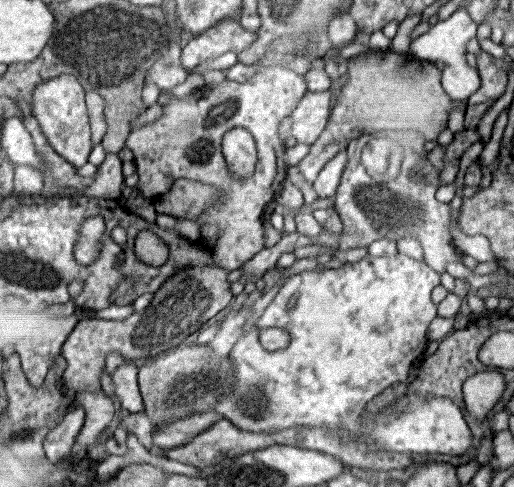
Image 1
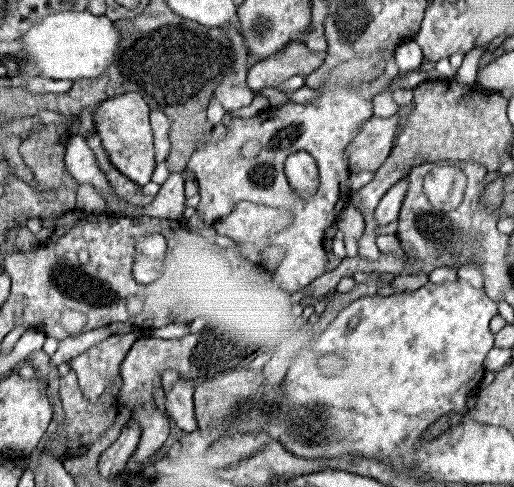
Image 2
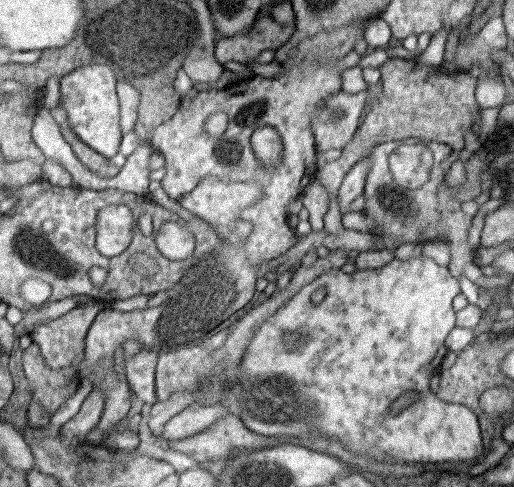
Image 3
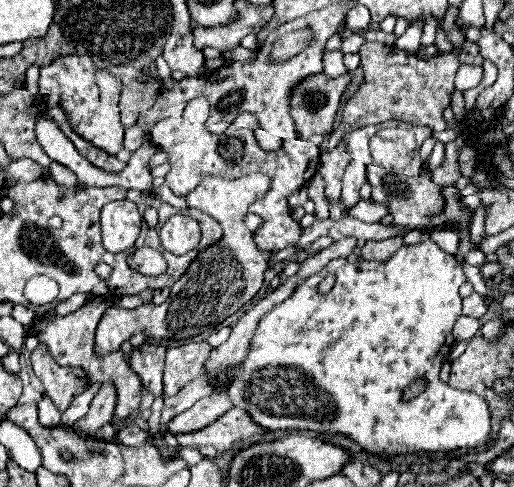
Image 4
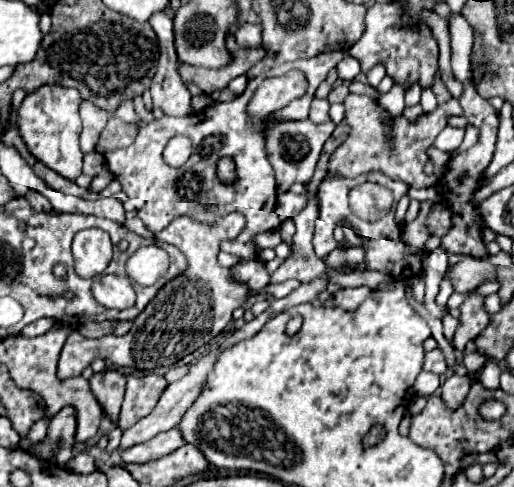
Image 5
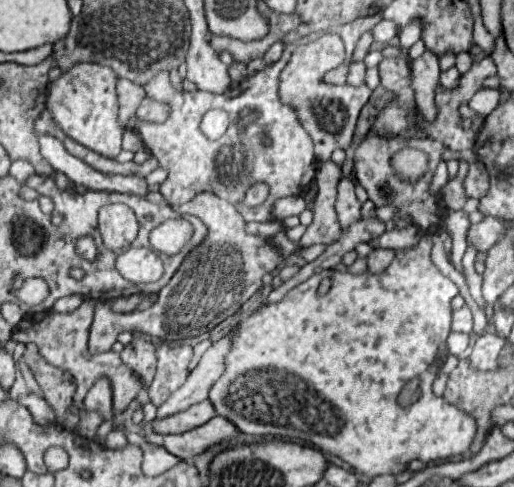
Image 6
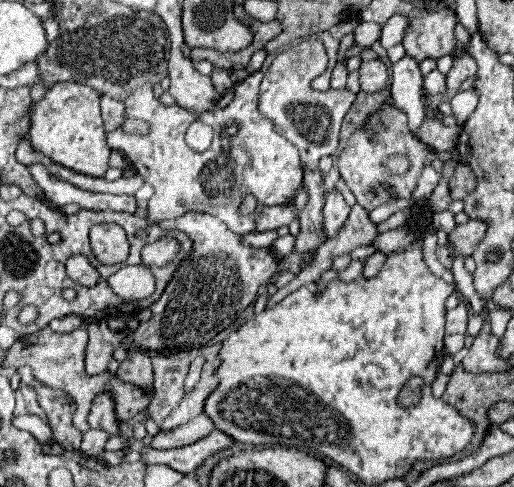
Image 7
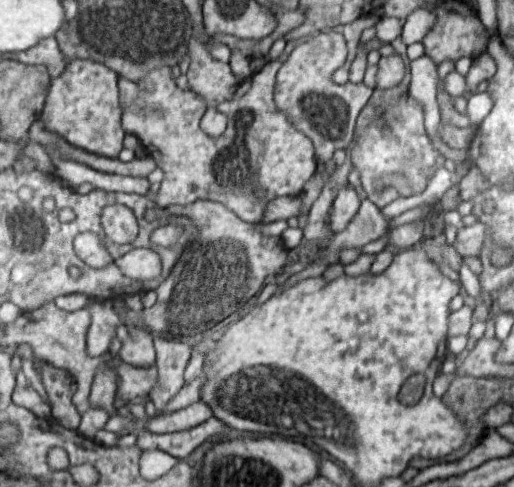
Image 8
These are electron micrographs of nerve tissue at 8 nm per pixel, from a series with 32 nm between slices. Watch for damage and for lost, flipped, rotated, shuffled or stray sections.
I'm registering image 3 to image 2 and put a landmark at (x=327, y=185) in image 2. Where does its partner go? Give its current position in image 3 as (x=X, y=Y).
(x=293, y=161)

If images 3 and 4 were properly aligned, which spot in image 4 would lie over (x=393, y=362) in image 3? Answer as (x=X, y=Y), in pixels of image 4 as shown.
(x=401, y=351)

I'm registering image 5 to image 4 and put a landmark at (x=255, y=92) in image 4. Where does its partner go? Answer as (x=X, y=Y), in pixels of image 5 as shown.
(x=238, y=136)

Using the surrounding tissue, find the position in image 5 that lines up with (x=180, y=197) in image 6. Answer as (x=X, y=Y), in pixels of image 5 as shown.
(x=157, y=225)

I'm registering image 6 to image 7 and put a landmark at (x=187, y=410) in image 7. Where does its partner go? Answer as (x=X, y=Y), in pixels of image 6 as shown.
(x=187, y=395)

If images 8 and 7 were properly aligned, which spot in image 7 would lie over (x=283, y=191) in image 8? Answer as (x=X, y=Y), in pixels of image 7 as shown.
(x=272, y=201)

